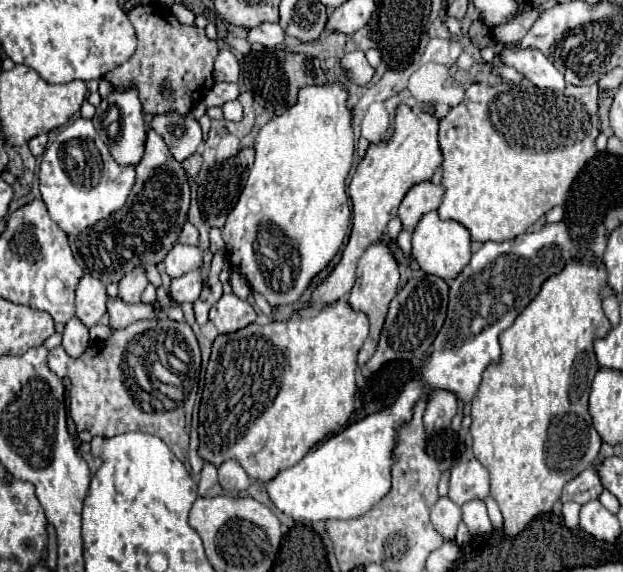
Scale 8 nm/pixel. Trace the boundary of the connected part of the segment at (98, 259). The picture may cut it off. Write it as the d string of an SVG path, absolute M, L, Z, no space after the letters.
M147 132L145 156L135 168L135 184L123 208L113 212L107 220L83 230L73 242L75 260L91 272L91 276L123 276L125 270L143 268L149 282L161 286L157 266L167 252L177 244L189 212L189 182L183 166L173 158L169 148L157 132Z

